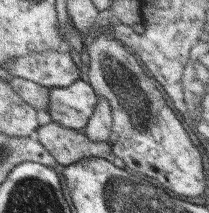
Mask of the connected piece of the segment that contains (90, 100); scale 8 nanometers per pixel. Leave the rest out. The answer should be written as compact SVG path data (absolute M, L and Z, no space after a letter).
M77 79L65 88L48 89L46 112L52 122L81 130L94 111L98 98L88 82Z

